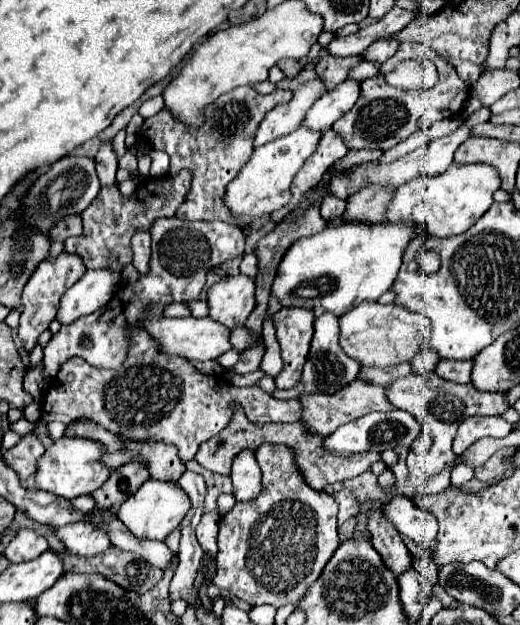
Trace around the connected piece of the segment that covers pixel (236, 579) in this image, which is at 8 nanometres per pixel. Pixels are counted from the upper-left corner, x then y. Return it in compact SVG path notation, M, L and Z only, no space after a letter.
M262 444L256 450L256 460L262 470L262 492L250 502L236 502L236 506L220 518L218 524L218 574L212 580L220 590L252 604L252 606L286 606L296 604L306 594L306 588L318 580L322 568L338 548L336 500L326 492L316 492L306 486L302 474L294 466L294 454L286 446Z

